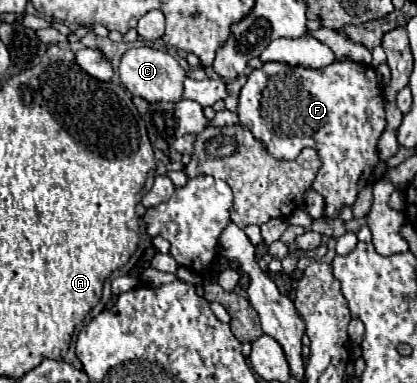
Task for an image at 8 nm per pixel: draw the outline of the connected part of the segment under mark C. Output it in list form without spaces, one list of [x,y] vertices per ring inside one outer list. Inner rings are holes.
[[[148,46],[130,48],[120,62],[120,80],[134,94],[148,102],[180,102],[182,100],[182,80],[186,80],[186,70],[178,64],[174,56]]]

